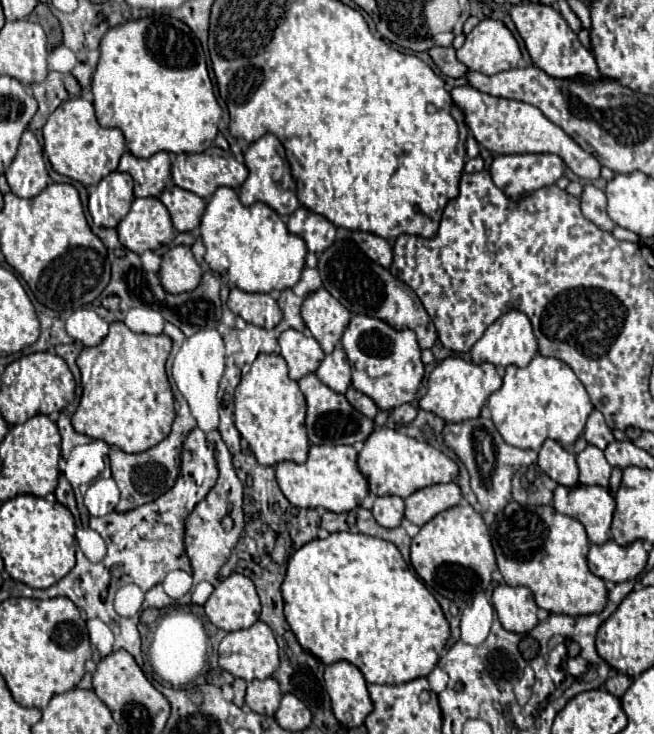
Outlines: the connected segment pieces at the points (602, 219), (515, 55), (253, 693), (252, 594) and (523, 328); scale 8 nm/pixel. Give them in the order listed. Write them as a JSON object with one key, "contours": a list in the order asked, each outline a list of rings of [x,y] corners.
{"contours":[[[[586,185],[582,193],[582,213],[588,221],[592,221],[602,231],[612,231],[614,221],[606,213],[606,195],[594,185]]],[[[482,19],[468,35],[456,57],[472,71],[494,75],[512,69],[522,59],[512,31],[498,19]]],[[[268,677],[268,679],[254,679],[248,683],[246,689],[246,705],[262,715],[274,715],[278,705],[280,705],[282,693],[278,687],[278,681]]],[[[232,573],[204,605],[210,623],[224,631],[238,631],[254,625],[260,615],[260,599],[252,579]]],[[[508,311],[504,313],[502,317],[498,317],[488,329],[486,333],[474,343],[472,347],[472,361],[474,363],[482,363],[482,361],[490,361],[494,363],[496,367],[502,365],[502,367],[508,367],[508,365],[516,365],[516,367],[526,367],[532,357],[538,353],[538,341],[532,333],[532,325],[530,325],[530,319],[522,313],[522,311]]]]}

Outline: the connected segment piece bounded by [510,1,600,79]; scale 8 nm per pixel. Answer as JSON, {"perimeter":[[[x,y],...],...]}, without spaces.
{"perimeter":[[[522,1],[518,5],[510,7],[510,17],[516,23],[518,33],[522,35],[526,49],[534,61],[536,67],[540,67],[550,77],[586,77],[586,79],[598,79],[598,67],[594,55],[578,41],[576,33],[568,27],[562,13],[552,5],[542,5],[540,1]]]}

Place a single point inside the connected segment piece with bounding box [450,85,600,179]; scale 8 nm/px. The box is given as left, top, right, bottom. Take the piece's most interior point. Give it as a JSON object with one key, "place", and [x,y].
{"place":[503,126]}

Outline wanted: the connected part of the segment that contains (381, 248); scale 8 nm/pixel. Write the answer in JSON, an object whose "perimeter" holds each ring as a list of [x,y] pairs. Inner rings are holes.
{"perimeter":[[[354,231],[352,239],[378,265],[382,265],[382,267],[392,265],[392,245],[390,245],[388,239],[382,239],[374,233],[364,233],[364,231]]]}

